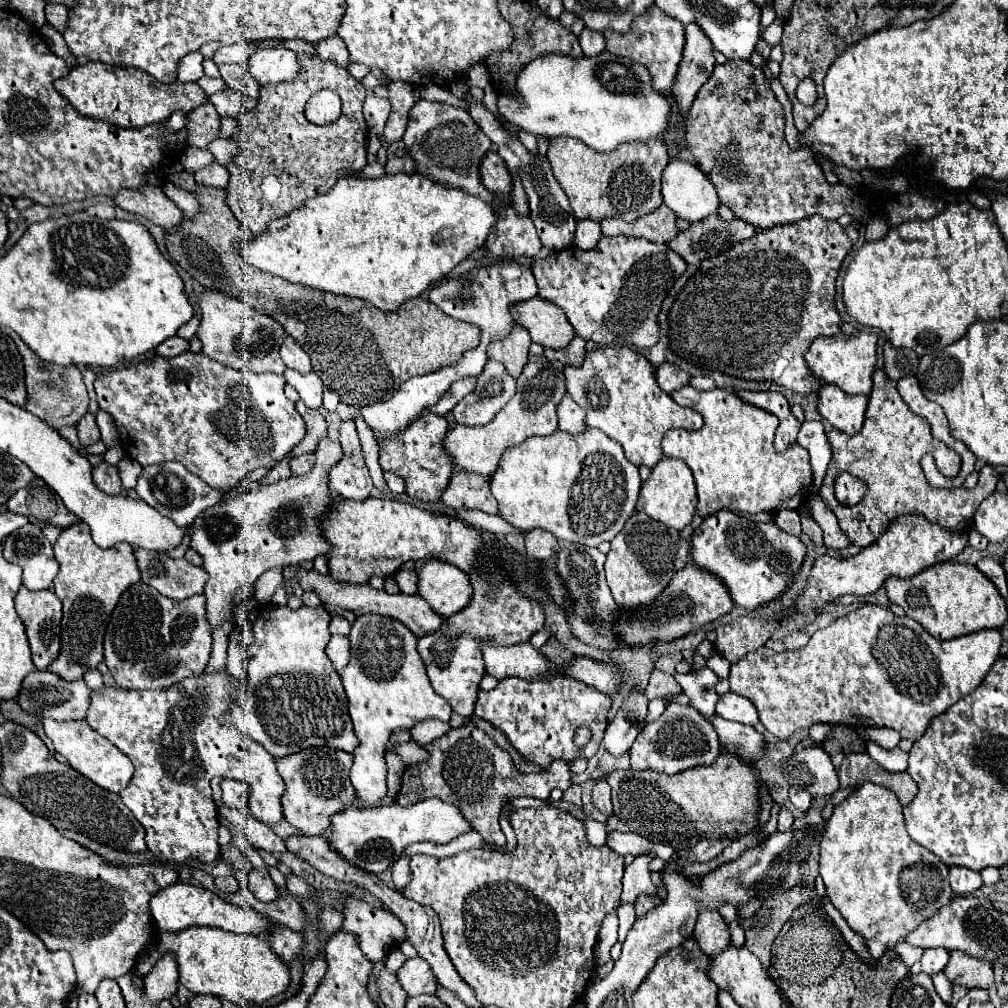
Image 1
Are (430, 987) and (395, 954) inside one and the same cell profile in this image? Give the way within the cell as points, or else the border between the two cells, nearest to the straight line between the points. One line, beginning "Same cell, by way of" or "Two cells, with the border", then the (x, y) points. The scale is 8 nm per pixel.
Two cells, with the border (396, 974), (396, 971), (398, 971), (398, 969), (400, 969), (400, 967), (404, 965), (407, 959)

